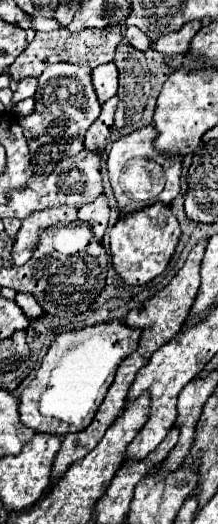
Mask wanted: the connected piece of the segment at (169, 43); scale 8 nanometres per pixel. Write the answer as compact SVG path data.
M188 21L182 29L178 31L170 31L166 35L160 35L152 47L164 55L176 55L176 53L186 53L188 51L188 43L192 41L192 37L196 35L196 31L202 27L200 21Z

